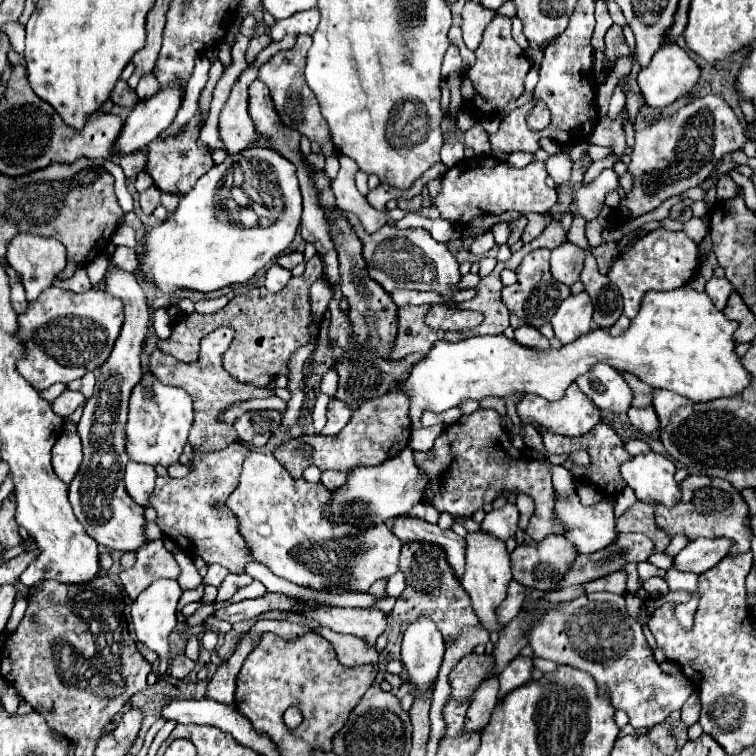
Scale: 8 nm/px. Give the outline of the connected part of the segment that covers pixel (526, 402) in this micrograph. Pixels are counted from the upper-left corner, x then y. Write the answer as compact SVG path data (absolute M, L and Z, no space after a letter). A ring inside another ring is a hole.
M574 385L568 389L568 395L564 395L564 399L560 401L548 401L543 397L536 397L534 394L526 394L526 397L518 403L516 407L518 417L536 427L538 431L550 431L556 435L566 435L566 437L580 437L590 433L598 423L602 423L602 413L600 409L594 407L594 403Z

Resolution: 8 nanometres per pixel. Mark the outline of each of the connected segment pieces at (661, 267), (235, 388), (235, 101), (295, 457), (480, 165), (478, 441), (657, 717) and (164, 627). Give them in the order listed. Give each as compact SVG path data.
M658 228L639 238L627 251L618 257L608 273L608 279L618 287L623 300L623 314L634 319L640 311L642 297L648 291L672 291L686 285L698 267L696 243L683 231L669 231Z
M220 327L220 329L212 331L210 335L206 335L206 339L202 341L200 359L194 363L182 363L178 359L174 359L172 355L162 353L160 349L154 349L150 353L150 373L164 385L174 385L174 387L186 389L194 399L194 427L190 431L188 441L196 453L222 451L232 441L238 441L238 435L234 435L234 427L220 419L228 407L254 399L254 397L272 397L274 395L274 389L260 389L260 387L240 383L224 371L220 359L224 355L224 351L228 349L232 337L234 337L234 331L230 327Z
M250 63L240 73L232 85L230 99L220 113L220 137L226 143L230 155L240 153L250 145L250 141L256 139L256 129L248 115L248 87L258 79L258 69L260 67L256 63Z
M396 385L382 397L370 399L362 403L356 411L352 421L334 437L326 435L302 435L296 439L290 439L282 443L274 457L282 463L282 467L296 479L302 477L304 469L314 465L320 471L348 471L352 467L374 467L390 459L396 451L396 455L406 447L408 433L410 433L410 421L408 421L408 395L404 391L398 391Z
M478 155L460 161L444 173L442 191L434 205L438 207L442 219L454 225L470 225L472 219L480 215L498 215L504 211L548 211L556 203L556 189L546 185L546 175L546 165L540 161L532 161L524 169L516 169L506 161Z
M478 409L472 415L462 415L456 427L450 425L444 429L432 451L436 455L434 459L428 459L422 451L414 451L414 459L416 465L430 475L424 501L434 505L440 513L448 511L452 517L470 517L480 503L490 503L499 496L526 493L536 503L526 535L534 541L542 541L550 533L560 533L560 527L552 523L556 491L552 489L550 469L538 460L526 458L512 445L511 436L502 427L501 416L494 409Z
M590 593L564 603L538 601L530 611L542 609L528 631L534 657L570 665L590 673L600 693L608 693L616 709L626 711L634 729L650 729L662 723L672 711L680 711L694 693L694 685L684 675L664 675L652 657L652 649L642 627L626 611L624 595Z
M156 579L152 585L148 585L140 597L132 605L132 623L136 631L136 639L142 641L146 647L158 653L160 664L158 674L164 675L168 669L168 635L174 631L178 623L178 599L182 595L182 589L176 579Z

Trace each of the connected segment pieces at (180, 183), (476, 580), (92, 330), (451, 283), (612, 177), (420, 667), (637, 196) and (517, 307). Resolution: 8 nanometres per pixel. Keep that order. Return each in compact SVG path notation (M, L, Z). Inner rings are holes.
M200 109L196 111L196 115L190 119L190 123L186 123L178 133L172 133L168 137L156 137L154 141L150 141L146 147L146 167L144 171L154 179L154 185L164 191L164 193L188 193L196 181L210 171L210 167L214 165L212 161L212 153L208 149L208 145L204 143L198 143L198 135L200 135L200 129L202 129L204 121L200 117Z
M484 529L466 535L466 569L462 575L462 587L468 591L472 599L472 607L480 619L488 627L488 631L500 631L502 627L496 623L494 611L504 601L508 585L512 581L512 567L510 567L510 553L506 543L498 537L488 535Z
M50 287L40 297L28 303L26 313L20 315L16 337L24 345L24 355L18 359L18 373L30 381L38 391L48 389L54 383L68 385L74 379L82 379L88 371L102 367L112 353L112 345L120 335L124 321L120 299L106 291L90 289L82 295Z
M346 213L354 231L358 231L364 243L364 259L368 263L368 271L372 279L376 279L388 293L394 289L416 289L416 291L436 291L444 295L446 307L456 311L458 303L452 301L452 293L458 291L458 283L462 281L460 263L452 255L446 243L438 243L426 229L396 229L392 225L380 227L376 233L366 233L364 227L358 223L354 213Z
M604 169L596 179L592 181L580 181L574 185L572 201L570 205L576 207L576 213L592 221L598 217L600 209L604 207L606 201L606 191L618 191L620 189L620 179L614 169Z
M430 619L408 625L402 641L402 663L408 671L410 695L414 699L430 695L442 665L444 637Z
M706 95L694 99L676 115L636 131L632 161L628 165L628 171L634 175L634 189L626 193L626 203L620 201L620 207L626 205L634 217L656 209L656 205L664 203L668 197L704 183L708 179L708 165L718 163L726 153L742 149L746 141L746 131L722 97Z
M536 249L536 251L528 253L524 257L524 261L520 263L520 267L516 269L516 275L518 275L516 285L504 287L502 299L504 299L506 307L518 315L518 319L522 323L532 325L532 327L542 327L546 321L552 319L552 315L556 313L556 307L570 295L570 287L562 285L560 281L556 281L552 277L552 273L550 273L550 251L548 249Z

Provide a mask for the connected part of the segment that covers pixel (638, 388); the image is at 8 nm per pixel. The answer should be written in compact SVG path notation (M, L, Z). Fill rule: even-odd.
M622 373L626 379L628 379L628 385L632 387L634 391L634 401L632 401L632 407L652 407L652 397L654 397L654 389L646 383L642 383L640 379L636 379L634 375L628 375L628 373Z

